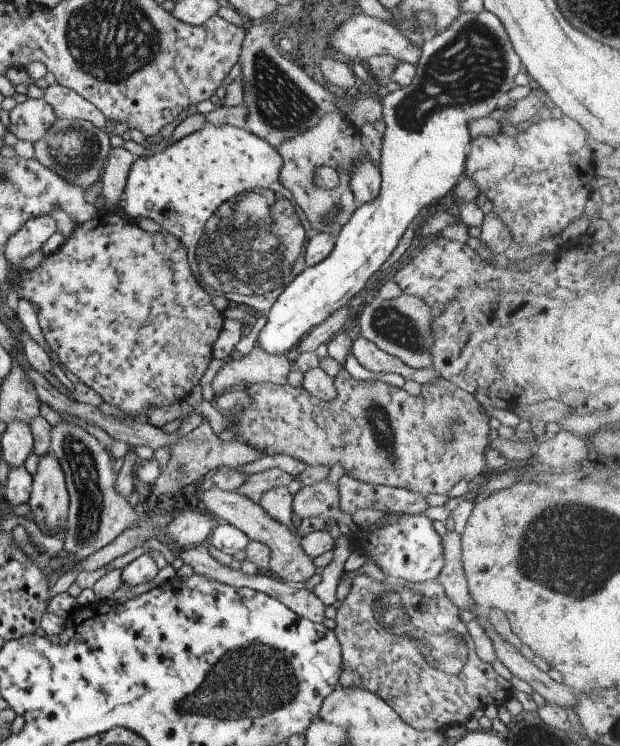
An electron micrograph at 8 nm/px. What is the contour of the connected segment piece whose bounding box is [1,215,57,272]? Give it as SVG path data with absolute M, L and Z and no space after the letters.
M38 215L35 218L29 218L2 246L5 260L9 262L9 266L13 266L20 272L19 264L23 257L42 248L43 243L50 240L56 232L56 222L52 216Z

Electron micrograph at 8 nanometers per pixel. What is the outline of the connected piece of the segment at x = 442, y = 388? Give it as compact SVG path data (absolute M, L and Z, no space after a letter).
M343 366L334 381L336 396L330 401L313 398L304 388L288 383L250 383L245 391L251 404L243 408L235 416L236 423L230 425L234 438L264 456L285 454L309 466L331 468L338 464L353 480L401 487L424 495L447 494L461 480L471 485L486 475L485 447L489 444L489 418L468 389L457 388L453 382L440 377L433 383L421 385L419 394L411 396L402 388L377 379L355 380Z

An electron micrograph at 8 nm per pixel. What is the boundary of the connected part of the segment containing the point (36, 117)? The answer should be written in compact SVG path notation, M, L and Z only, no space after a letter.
M27 98L9 110L7 131L17 140L35 144L55 124L57 116L43 99Z

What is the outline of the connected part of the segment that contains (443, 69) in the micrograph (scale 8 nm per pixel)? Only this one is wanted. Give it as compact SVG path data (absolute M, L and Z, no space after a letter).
M482 10L479 13L471 12L460 12L457 18L453 19L453 22L443 29L439 34L426 37L423 44L420 46L421 54L419 55L419 60L415 65L416 73L411 80L411 84L406 87L397 88L393 92L384 92L381 96L378 96L381 105L381 120L384 125L384 131L380 134L381 137L381 149L380 149L380 160L378 170L381 175L381 184L377 196L369 202L365 202L356 207L353 214L349 217L349 220L343 225L343 228L339 231L339 234L335 237L335 242L329 256L323 260L323 262L318 262L310 267L305 267L301 270L289 284L285 285L285 288L277 296L277 300L273 302L273 306L269 308L269 312L265 315L265 325L258 329L257 334L253 334L252 337L255 338L254 346L257 348L263 348L267 353L285 354L288 352L289 348L293 348L301 338L313 328L317 326L320 322L323 322L332 312L341 308L341 306L347 304L347 302L355 294L360 292L361 288L365 286L365 282L381 268L381 264L387 260L389 254L393 252L397 242L405 232L407 226L409 226L411 220L417 218L417 214L421 208L426 205L433 204L433 202L439 202L443 199L445 194L450 193L459 176L464 172L464 160L466 159L466 154L468 152L468 144L472 142L471 136L469 136L469 130L467 130L467 122L469 120L479 120L479 118L487 117L496 106L499 101L504 100L509 92L509 89L514 86L513 76L522 70L522 64L517 56L516 52L513 50L501 22L497 20L492 12Z

